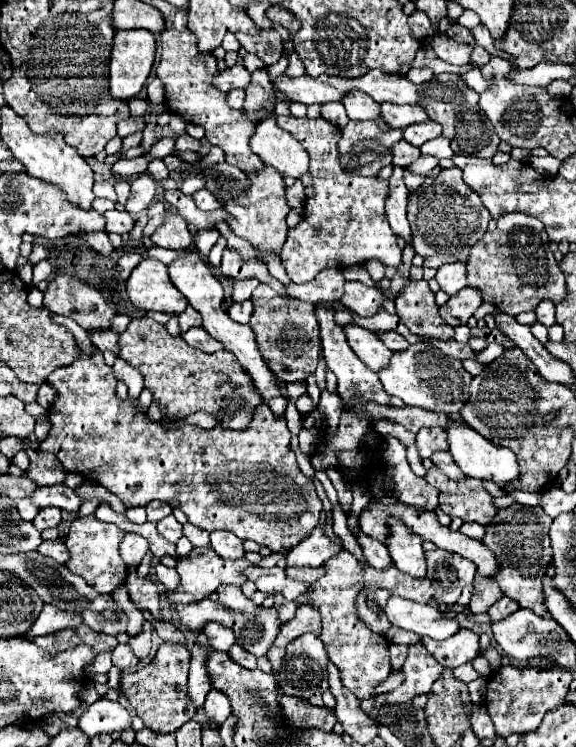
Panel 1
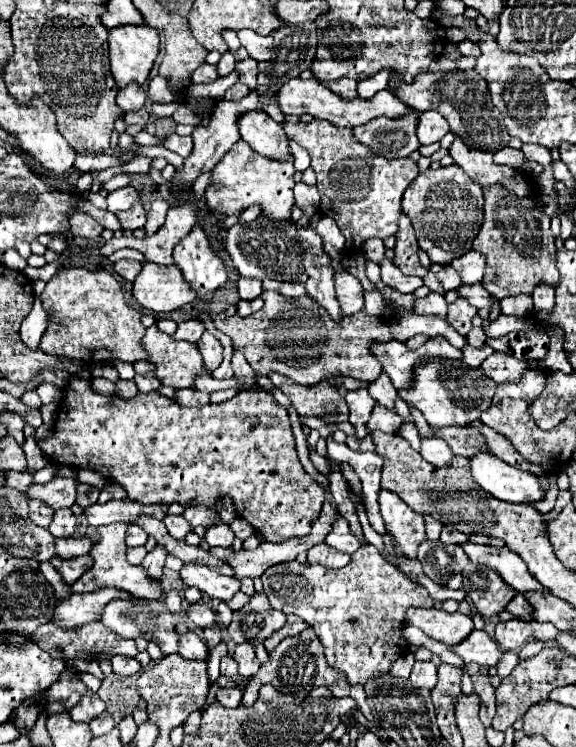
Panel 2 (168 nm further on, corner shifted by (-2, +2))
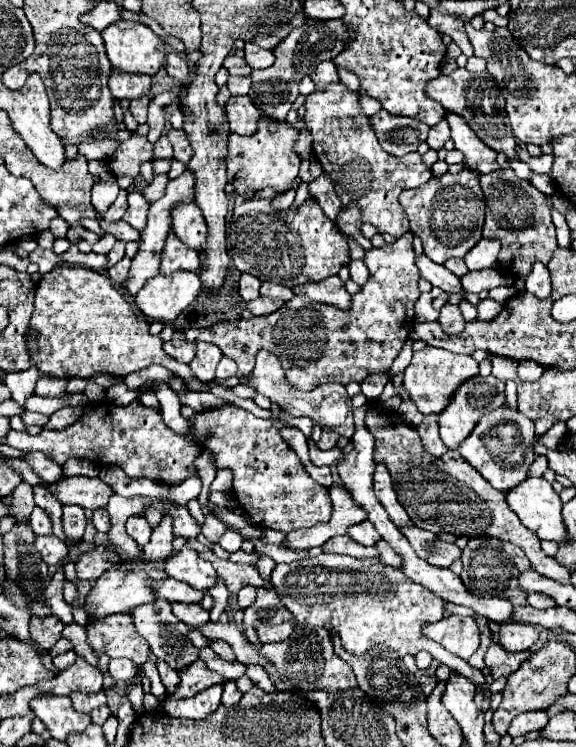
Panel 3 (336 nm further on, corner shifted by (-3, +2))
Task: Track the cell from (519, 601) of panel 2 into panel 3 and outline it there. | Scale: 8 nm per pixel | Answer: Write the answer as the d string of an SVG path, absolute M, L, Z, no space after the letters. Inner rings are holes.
M532 593L532 595L528 595L528 603L530 603L532 607L538 607L538 609L556 607L556 601L552 601L548 595L542 595L542 593Z

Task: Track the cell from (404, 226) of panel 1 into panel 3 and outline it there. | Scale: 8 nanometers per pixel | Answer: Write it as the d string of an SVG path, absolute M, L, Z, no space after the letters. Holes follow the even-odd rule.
M408 231L394 243L372 247L364 253L370 277L360 291L352 295L352 305L346 311L296 295L270 315L216 323L208 329L186 329L184 339L190 343L206 341L220 347L224 357L236 361L236 377L250 377L256 353L268 349L280 359L288 383L300 391L330 381L340 385L348 385L350 381L360 383L368 375L388 373L414 325L414 303L420 297L420 275L414 265L412 237Z

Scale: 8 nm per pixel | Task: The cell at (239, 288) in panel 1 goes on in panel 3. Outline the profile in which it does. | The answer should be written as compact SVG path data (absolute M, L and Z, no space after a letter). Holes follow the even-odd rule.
M242 273L240 277L240 295L244 301L252 301L252 299L258 299L260 297L260 279L258 277L252 277L248 273Z

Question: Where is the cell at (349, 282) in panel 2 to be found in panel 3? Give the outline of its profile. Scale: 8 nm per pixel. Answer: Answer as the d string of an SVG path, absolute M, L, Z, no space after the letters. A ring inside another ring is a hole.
M334 275L324 281L308 281L304 285L298 285L292 289L294 295L306 295L312 301L334 305L338 309L348 309L350 307L350 293L344 289L344 283Z

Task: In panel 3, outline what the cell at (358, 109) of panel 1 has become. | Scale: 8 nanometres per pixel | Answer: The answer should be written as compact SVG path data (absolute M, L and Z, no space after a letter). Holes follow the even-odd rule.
M322 61L316 71L312 73L312 81L316 83L318 89L326 87L328 83L336 83L338 81L338 73L336 73L336 65L332 61Z

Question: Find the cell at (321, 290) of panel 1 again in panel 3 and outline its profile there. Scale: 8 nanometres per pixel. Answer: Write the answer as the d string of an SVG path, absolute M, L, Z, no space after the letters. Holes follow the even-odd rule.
M262 283L260 295L270 297L270 299L284 299L284 301L290 301L294 297L292 289L284 287L284 285L274 285L274 283Z

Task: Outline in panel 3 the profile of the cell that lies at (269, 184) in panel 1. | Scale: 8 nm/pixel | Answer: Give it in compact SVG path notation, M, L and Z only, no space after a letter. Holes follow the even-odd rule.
M260 117L260 125L252 137L230 135L228 137L228 183L236 193L244 193L246 189L264 189L274 187L278 191L288 191L292 181L298 177L300 155L294 151L294 143L298 137L298 129L286 121L278 121L272 117Z

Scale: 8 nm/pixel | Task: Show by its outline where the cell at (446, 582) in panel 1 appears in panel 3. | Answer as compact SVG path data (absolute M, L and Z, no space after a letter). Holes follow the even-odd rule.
M412 525L412 527L400 527L400 533L408 539L414 553L420 559L428 561L430 565L450 567L462 555L462 551L454 543L446 543L426 529L418 529Z

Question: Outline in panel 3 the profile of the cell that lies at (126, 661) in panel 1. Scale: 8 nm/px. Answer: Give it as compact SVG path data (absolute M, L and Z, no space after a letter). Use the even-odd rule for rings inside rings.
M110 659L108 673L110 673L110 677L114 681L128 683L138 673L138 669L136 669L136 665L130 659Z

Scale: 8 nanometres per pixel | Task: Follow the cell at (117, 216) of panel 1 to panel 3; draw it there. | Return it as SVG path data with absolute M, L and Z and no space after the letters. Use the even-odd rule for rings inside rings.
M130 191L128 193L128 209L124 215L124 221L128 225L132 225L136 231L142 231L146 225L146 215L148 215L148 201L138 193L138 191Z

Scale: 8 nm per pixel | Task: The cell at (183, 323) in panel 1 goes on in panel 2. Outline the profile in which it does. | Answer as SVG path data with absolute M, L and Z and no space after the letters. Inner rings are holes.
M187 319L187 321L181 321L177 331L175 331L175 339L183 339L183 341L191 341L191 343L197 343L201 333L205 331L203 323L199 319Z

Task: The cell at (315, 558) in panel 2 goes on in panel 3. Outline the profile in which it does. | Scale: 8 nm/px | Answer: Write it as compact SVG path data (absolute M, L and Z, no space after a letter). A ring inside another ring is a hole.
M344 535L344 537L332 537L326 545L324 545L324 553L342 553L342 555L352 555L352 557L358 557L358 559L364 559L364 557L378 557L374 553L372 547L364 547L356 541L352 541L352 537Z

